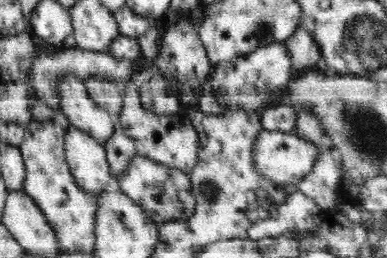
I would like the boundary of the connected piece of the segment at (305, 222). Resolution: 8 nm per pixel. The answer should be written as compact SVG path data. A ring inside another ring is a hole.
M297 189L283 202L277 201L273 211L274 219L261 219L252 223L247 230L248 238L258 242L263 238L281 235L289 229L295 229L299 233L313 231L321 223L324 213L313 198Z

